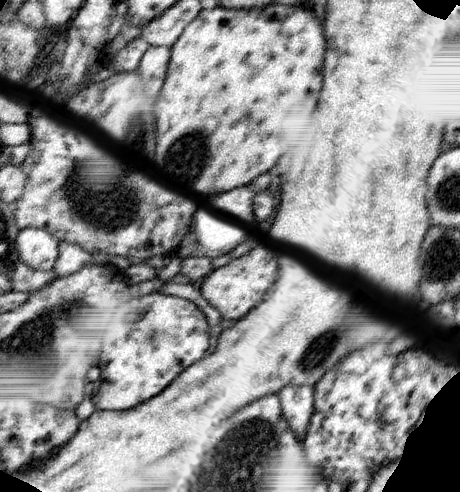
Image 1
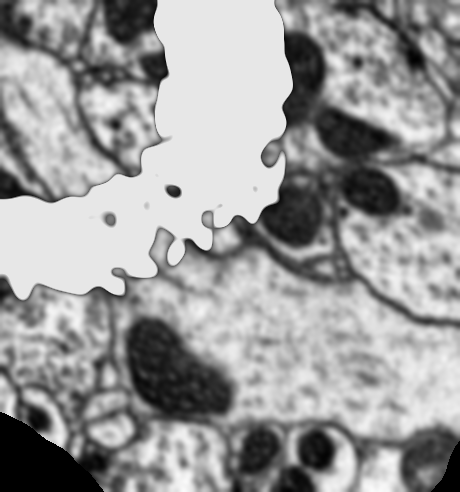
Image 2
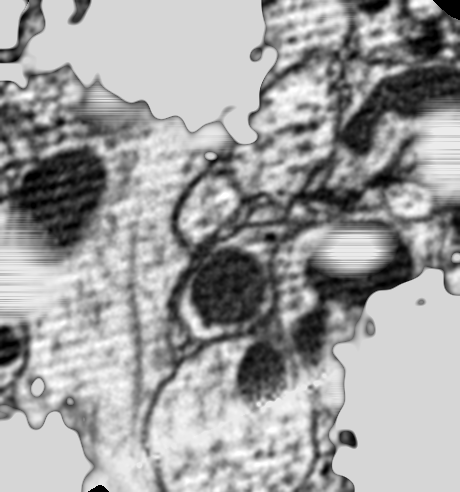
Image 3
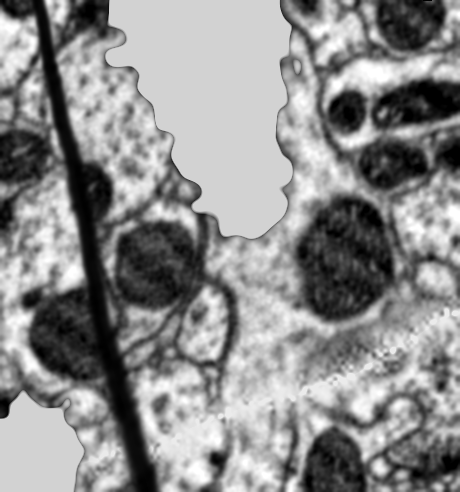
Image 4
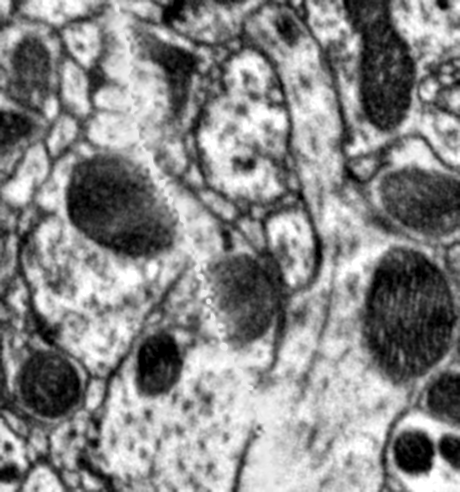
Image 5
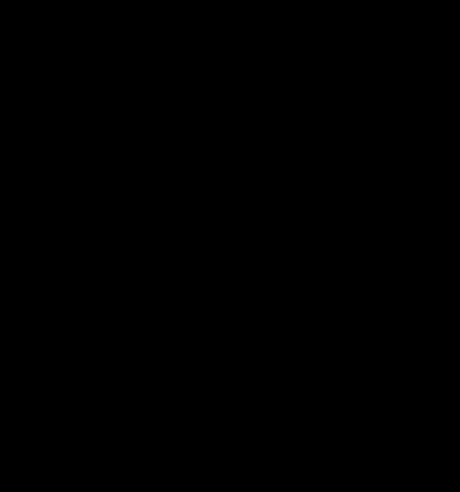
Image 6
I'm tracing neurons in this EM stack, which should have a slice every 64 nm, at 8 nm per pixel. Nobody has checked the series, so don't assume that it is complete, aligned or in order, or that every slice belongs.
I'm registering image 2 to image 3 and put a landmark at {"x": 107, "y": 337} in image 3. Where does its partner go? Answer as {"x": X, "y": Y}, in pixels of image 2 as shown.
{"x": 321, "y": 341}

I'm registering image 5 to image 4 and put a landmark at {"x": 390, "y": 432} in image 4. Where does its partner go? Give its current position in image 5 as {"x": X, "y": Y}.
{"x": 441, "y": 126}

